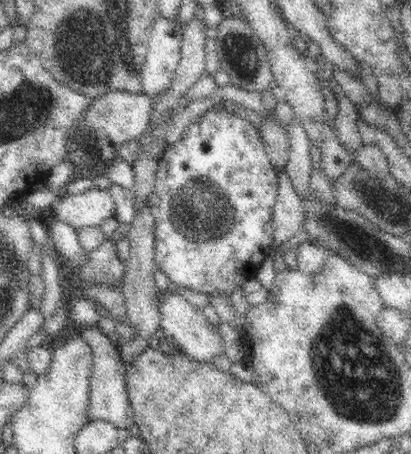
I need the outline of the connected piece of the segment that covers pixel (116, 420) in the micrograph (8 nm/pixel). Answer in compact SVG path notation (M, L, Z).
M82 327L78 336L91 354L88 419L90 421L102 420L115 425L118 429L129 428L133 423L131 420L132 406L127 392L126 371L120 359L119 347L94 327Z

